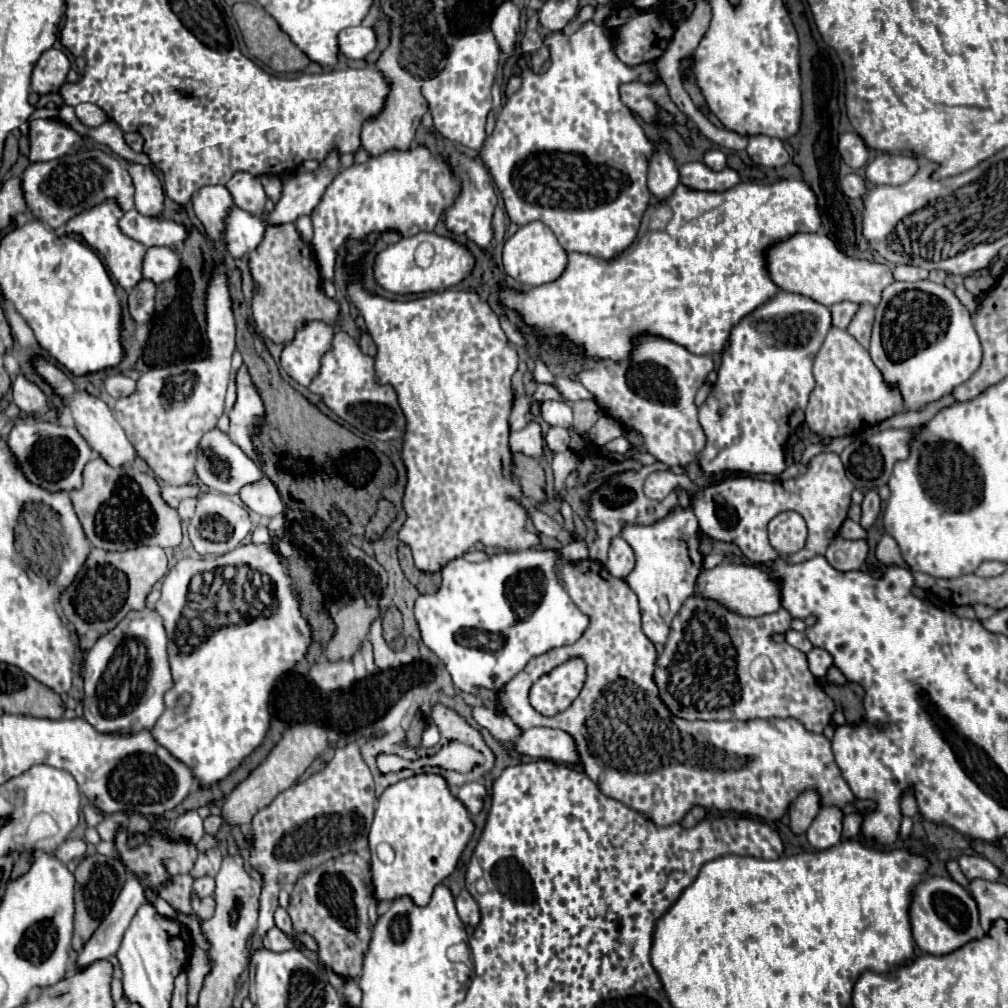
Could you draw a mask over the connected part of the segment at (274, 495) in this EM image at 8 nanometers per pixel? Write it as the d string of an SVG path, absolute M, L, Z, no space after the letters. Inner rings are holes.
M268 479L262 483L256 483L256 485L244 487L240 491L240 497L252 511L256 511L258 515L264 515L264 517L274 517L284 511L284 503L282 503L276 487Z

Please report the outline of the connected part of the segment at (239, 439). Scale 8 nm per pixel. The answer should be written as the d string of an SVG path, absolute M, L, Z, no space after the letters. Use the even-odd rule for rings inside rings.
M242 365L242 369L238 371L236 377L238 383L238 399L234 409L230 411L230 437L234 443L238 443L254 461L258 461L254 449L252 449L252 441L250 441L250 433L252 427L256 423L256 419L260 419L264 415L264 407L260 401L258 391L254 389L250 375L246 371L246 367Z

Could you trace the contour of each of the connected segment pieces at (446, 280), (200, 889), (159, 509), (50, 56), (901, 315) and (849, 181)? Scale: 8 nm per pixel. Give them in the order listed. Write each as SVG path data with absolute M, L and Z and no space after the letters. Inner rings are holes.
M418 233L414 237L402 237L398 243L388 245L386 249L382 249L376 257L374 257L374 279L376 283L394 293L394 295L410 295L410 293L426 293L426 291L444 291L452 285L458 285L464 277L468 277L468 273L474 267L474 257L470 255L470 251L466 247L462 247L460 243L456 243L454 239L448 237L440 237L436 233ZM428 241L434 245L434 259L432 265L422 269L414 263L414 251L416 247Z
M200 877L194 881L194 893L198 897L206 897L206 895L212 895L214 891L214 879L212 877Z
M94 459L84 469L84 487L78 491L70 491L70 499L74 511L82 523L82 529L92 543L92 547L104 551L128 551L142 545L160 545L160 547L176 547L182 541L180 517L176 509L168 507L160 497L158 483L124 465L120 469L110 467L104 459ZM96 517L98 517L98 533L96 533Z
M52 47L44 51L32 71L32 91L38 95L58 93L58 89L66 81L68 71L70 71L70 61L60 49Z
M928 279L916 283L892 283L884 289L882 301L876 307L876 321L868 351L884 381L900 391L904 411L922 411L928 403L950 395L958 385L966 383L978 371L982 361L982 345L968 307L960 303L952 289Z
M850 173L842 179L842 193L850 199L856 199L856 197L862 197L866 193L866 187L864 187L864 181L862 177L858 177L856 173Z

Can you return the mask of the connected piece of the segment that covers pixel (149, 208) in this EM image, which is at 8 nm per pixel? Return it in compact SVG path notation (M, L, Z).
M130 163L128 173L136 187L136 209L142 215L160 215L164 203L164 189L150 165Z

